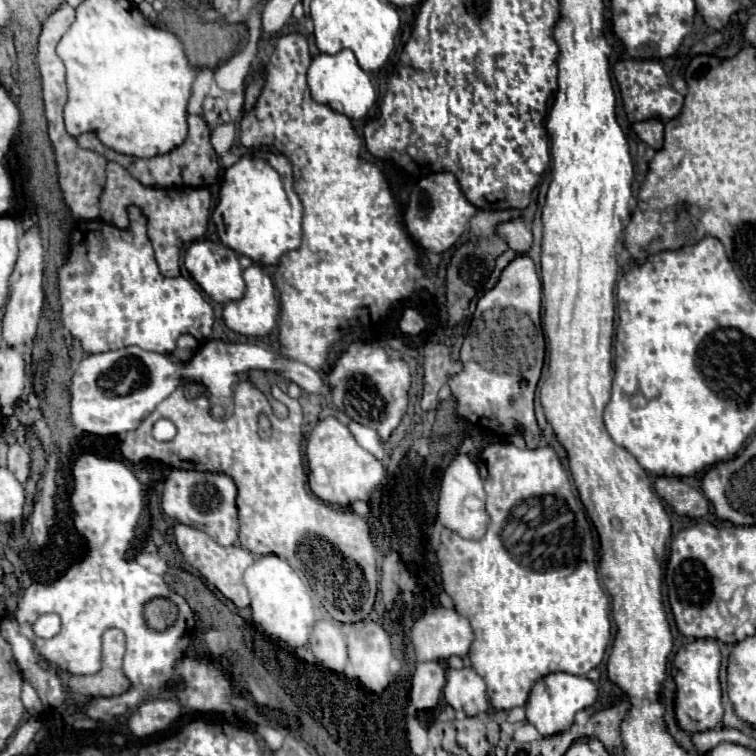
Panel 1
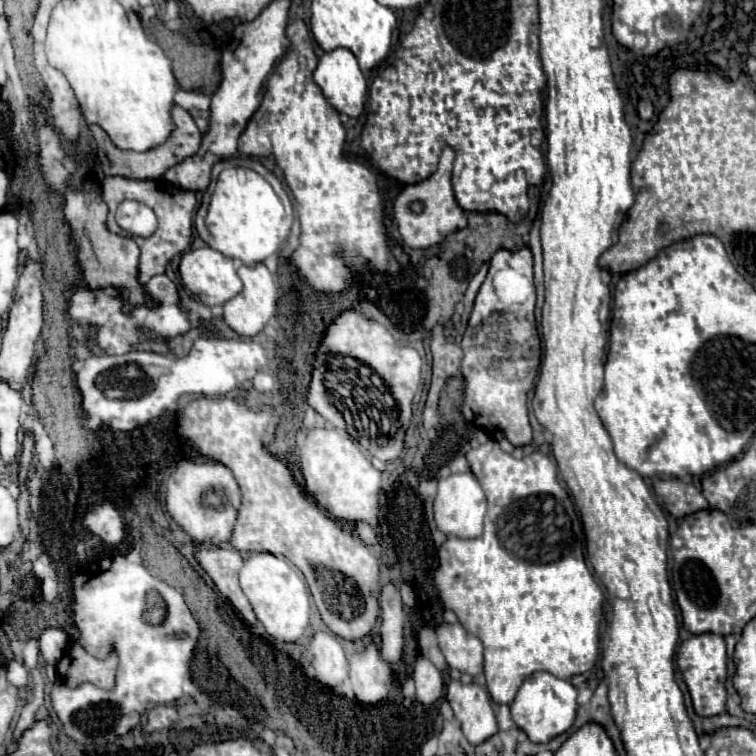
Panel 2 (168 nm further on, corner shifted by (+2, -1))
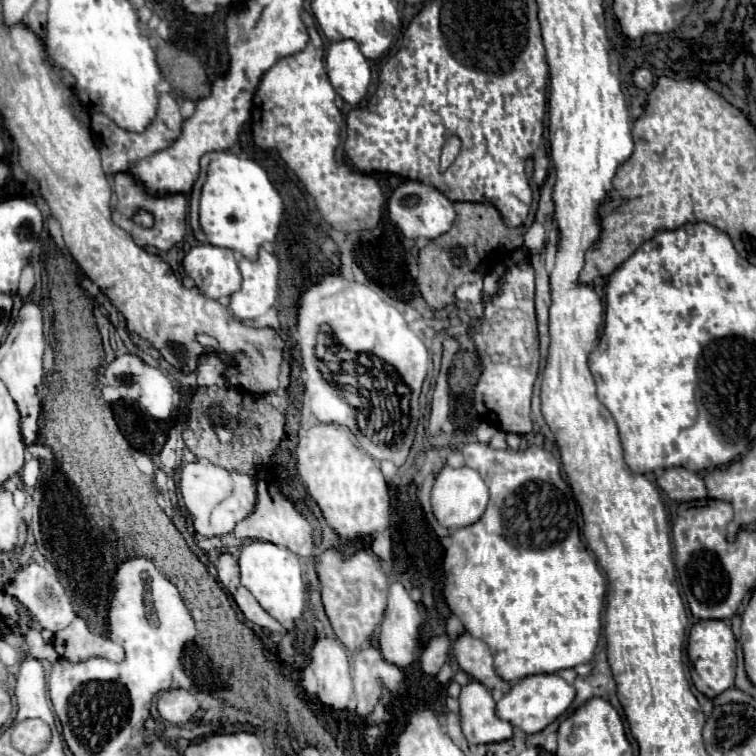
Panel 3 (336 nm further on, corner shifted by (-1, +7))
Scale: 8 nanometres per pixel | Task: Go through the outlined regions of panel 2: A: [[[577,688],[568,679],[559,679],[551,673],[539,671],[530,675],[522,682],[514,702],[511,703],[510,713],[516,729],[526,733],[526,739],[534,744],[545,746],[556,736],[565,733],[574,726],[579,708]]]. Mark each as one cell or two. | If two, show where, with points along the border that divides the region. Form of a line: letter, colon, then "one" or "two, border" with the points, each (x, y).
A: one

